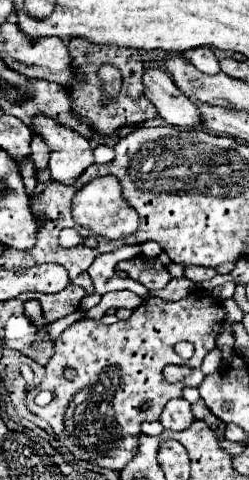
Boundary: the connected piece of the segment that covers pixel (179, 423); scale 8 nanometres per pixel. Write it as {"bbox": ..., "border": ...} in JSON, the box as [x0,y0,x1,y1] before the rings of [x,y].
{"bbox":[161,399,195,431],"border":[[[185,399],[169,401],[163,415],[161,415],[161,425],[171,431],[187,429],[193,421],[195,421],[195,417],[191,413],[191,405]]]}

